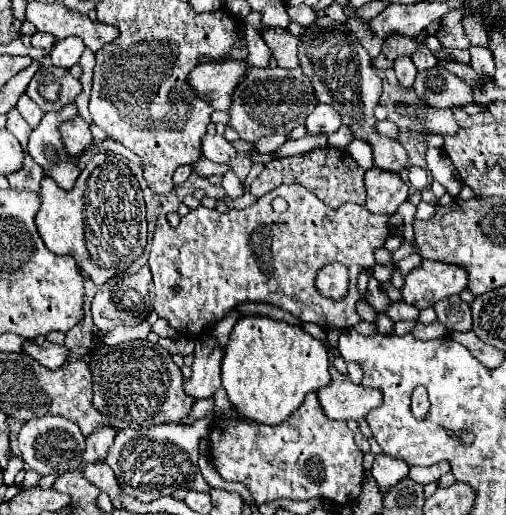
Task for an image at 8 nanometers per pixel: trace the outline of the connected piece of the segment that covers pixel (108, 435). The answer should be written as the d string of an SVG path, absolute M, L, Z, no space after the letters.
M103 424L97 430L93 430L87 436L87 448L83 454L83 462L101 462L105 458L105 452L113 444L117 430L111 424Z

